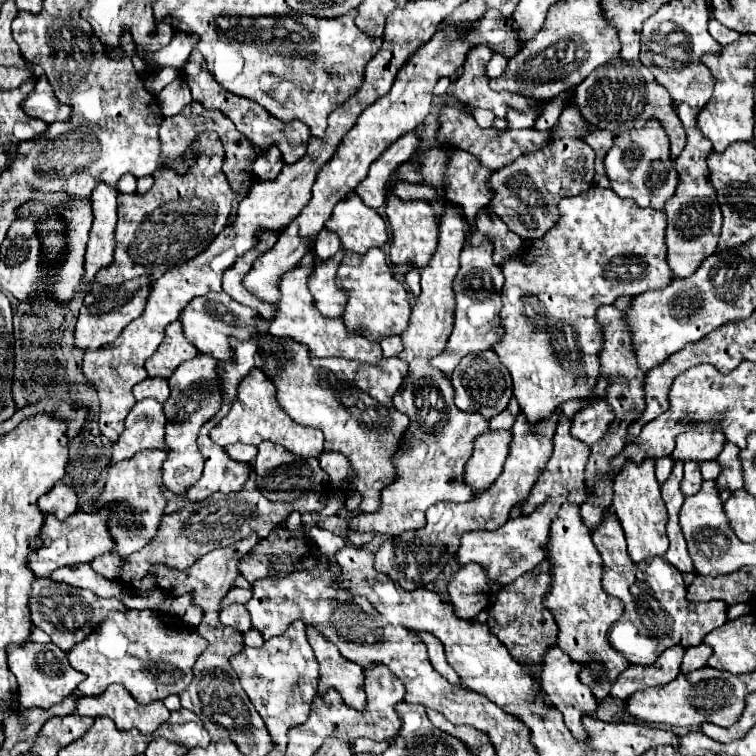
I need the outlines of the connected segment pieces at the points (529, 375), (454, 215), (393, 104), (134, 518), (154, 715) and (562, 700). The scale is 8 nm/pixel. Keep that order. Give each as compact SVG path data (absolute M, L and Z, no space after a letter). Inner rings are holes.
M592 186L578 196L562 198L558 204L558 210L560 210L560 220L556 222L556 226L552 230L548 230L548 236L540 238L540 242L524 242L520 256L506 258L506 262L500 266L504 278L506 278L506 282L502 286L502 304L504 306L500 312L500 326L504 328L504 336L500 342L496 342L496 346L492 346L492 350L500 358L500 362L508 368L512 382L514 382L514 396L520 402L522 412L526 414L526 418L532 424L538 422L540 418L552 416L554 410L570 398L588 398L592 394L592 390L596 386L596 376L598 376L598 352L602 348L602 330L596 322L596 308L602 304L612 304L618 296L636 296L636 294L642 294L642 292L648 292L654 288L664 288L664 286L668 286L668 282L672 282L672 274L666 264L666 244L664 244L666 214L664 212L640 208L634 200L624 200L618 194L614 194L614 190L598 188L598 186Z
M446 206L442 214L438 248L426 268L420 270L422 292L412 308L410 326L402 334L404 350L398 354L400 360L408 362L410 372L404 378L398 392L392 396L394 406L408 414L410 426L400 440L398 452L392 456L396 466L396 478L384 486L380 492L380 510L376 514L336 514L328 516L324 522L318 522L322 530L330 530L344 538L352 528L358 532L378 532L388 536L400 536L408 530L420 530L424 526L424 512L436 502L468 502L474 496L474 490L464 484L464 464L472 454L472 440L488 430L488 420L480 414L468 414L456 408L454 390L444 372L430 366L430 358L438 356L452 330L454 316L454 292L452 280L458 274L458 256L464 248L464 230L466 224L458 210Z
M490 10L484 14L482 20L478 20L472 26L472 30L468 34L456 30L454 26L442 28L424 46L420 46L420 50L416 50L416 54L400 68L400 72L392 84L392 90L386 96L378 98L372 106L368 106L360 114L360 118L356 120L352 130L348 130L348 134L342 138L332 160L320 170L320 174L312 186L312 200L308 202L308 206L296 216L296 220L288 226L288 230L284 230L284 234L278 236L278 242L268 252L264 252L262 256L258 256L254 260L250 272L242 280L242 284L248 292L252 292L262 302L276 308L276 302L280 300L280 288L278 288L280 278L288 270L292 270L304 258L304 254L308 254L314 248L314 240L316 240L318 232L324 228L326 220L330 218L334 206L340 200L344 200L366 178L368 166L392 142L396 142L400 136L412 132L428 116L432 90L434 90L438 78L452 76L464 64L468 48L478 46L478 44L486 44L492 50L496 50L498 54L504 54L506 58L516 56L520 46L516 40L512 18L502 18L498 12Z
M142 450L140 454L134 454L132 458L122 460L110 468L106 488L100 496L100 504L108 506L116 514L116 520L110 520L110 522L114 522L114 524L110 524L110 532L114 534L114 540L116 540L114 552L118 556L128 556L128 554L144 548L156 536L160 518L166 508L166 498L162 496L162 478L160 478L160 466L162 466L164 458L166 458L164 450Z
M112 684L104 690L104 694L98 694L98 696L84 696L78 700L76 704L76 714L80 716L106 716L110 718L120 730L140 730L144 734L152 734L162 722L166 722L170 718L170 710L164 706L164 702L152 702L152 704L138 704L130 694L128 690L124 690L124 686L120 684Z
M552 646L552 650L548 650L548 654L544 654L544 662L540 662L540 674L536 674L536 680L538 680L540 688L544 690L544 694L550 698L550 702L554 704L554 708L558 708L562 712L564 722L570 728L570 732L576 738L586 740L586 730L582 728L580 718L584 714L592 714L596 710L596 700L594 700L592 692L588 690L588 686L584 686L578 680L578 670L580 670L580 664L570 660L558 646Z

